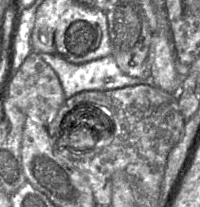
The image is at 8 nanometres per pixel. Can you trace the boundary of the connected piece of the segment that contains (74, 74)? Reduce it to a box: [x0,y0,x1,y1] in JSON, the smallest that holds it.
[39,54,153,99]

